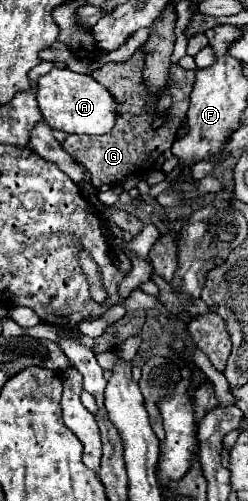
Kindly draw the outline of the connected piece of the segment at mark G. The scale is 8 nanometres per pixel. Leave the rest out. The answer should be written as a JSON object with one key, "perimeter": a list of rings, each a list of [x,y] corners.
{"perimeter":[[[135,52],[127,62],[117,64],[117,62],[109,62],[103,68],[99,68],[97,72],[93,72],[93,78],[97,82],[101,82],[111,96],[117,102],[117,122],[113,126],[111,132],[103,134],[103,136],[77,136],[71,134],[67,136],[67,140],[63,142],[63,150],[69,152],[71,156],[75,156],[75,160],[79,160],[93,176],[93,186],[101,188],[105,184],[113,186],[129,176],[141,174],[143,170],[149,170],[149,166],[155,164],[155,160],[173,146],[175,142],[175,132],[181,126],[181,120],[187,114],[187,106],[189,106],[189,94],[191,94],[191,86],[195,80],[195,72],[183,70],[181,66],[171,66],[171,76],[173,76],[173,84],[165,86],[171,90],[173,94],[173,106],[169,108],[165,122],[159,130],[151,128],[151,122],[155,118],[155,110],[147,108],[147,86],[141,80],[141,68],[143,68],[143,52]]]}

